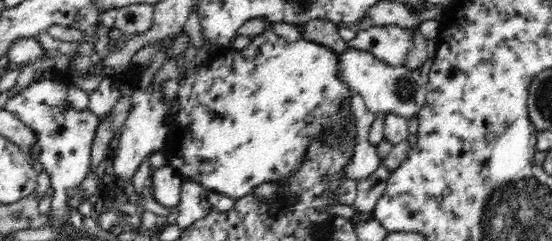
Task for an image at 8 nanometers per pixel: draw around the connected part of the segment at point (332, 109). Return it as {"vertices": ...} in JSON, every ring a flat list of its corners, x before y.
{"vertices":[[271,23,263,30,262,33,256,35,254,38,249,39,250,45,247,48,244,48,243,50,225,50,218,54,217,56,213,56,210,60,207,60,204,63,196,64,197,66,194,66,195,64,193,61,191,63,188,63,187,61,183,60,180,63,179,70,184,72,184,76,179,80,179,88,178,88,178,100,179,100,179,110,177,112,177,117,174,119,174,121,171,121,168,126,170,128,170,133,168,134,167,144,166,144,166,153,167,153,167,159,170,162,170,166,175,168,176,173,182,178,182,179,189,179,193,182,199,182,199,185,202,185,205,187,208,191,213,191,219,194,223,194,232,200,237,199,243,199,245,195,251,194,255,187,258,185,261,185,261,183,279,183,281,180,284,180,289,174,294,173,294,169,297,166,300,166,300,163,303,161,306,161,306,149,307,146,310,144,310,141,319,134,322,134,325,132,325,134,331,134,331,136,335,136,337,140,339,140,339,144,346,138,346,135,348,134,348,131,346,131,346,127,348,126,348,123,346,123,347,118,354,118,354,117,344,117,344,113,342,113,342,109,350,103,350,99,352,95,354,94,353,91,351,91,348,88,348,85,339,79,338,76,338,66,339,66,339,54,333,52,333,50,323,46,319,45,319,43,313,43,310,40,307,40,303,37,303,30,302,26,295,25,294,23]]}

